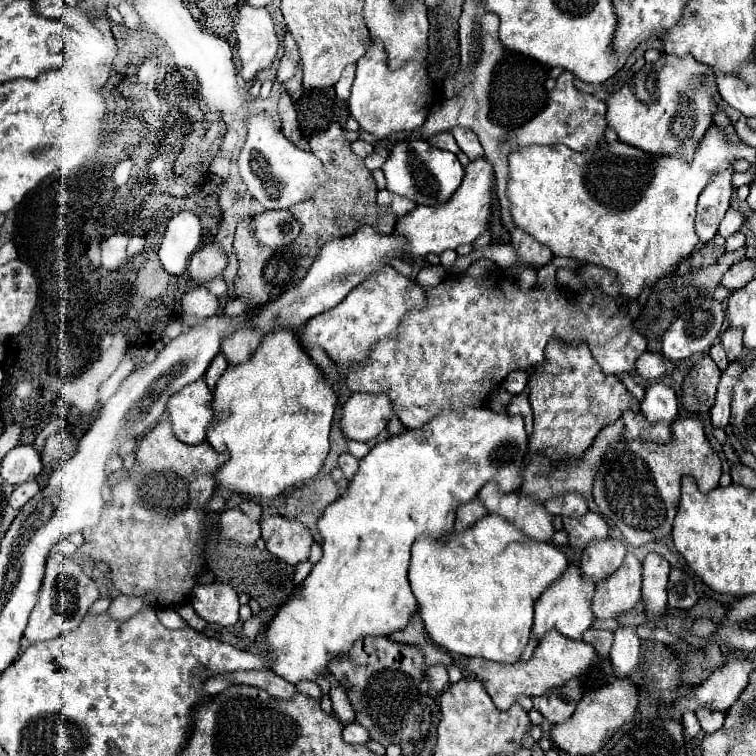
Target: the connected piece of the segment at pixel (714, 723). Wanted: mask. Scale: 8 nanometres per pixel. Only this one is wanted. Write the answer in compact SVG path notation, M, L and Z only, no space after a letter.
M700 708L700 710L696 710L696 716L698 716L700 726L702 726L702 730L704 730L706 734L720 730L722 724L724 724L724 714L722 714L722 712L714 712L714 710Z

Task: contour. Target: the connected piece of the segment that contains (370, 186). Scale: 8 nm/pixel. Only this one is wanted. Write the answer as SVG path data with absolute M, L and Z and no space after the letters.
M332 124L328 130L314 134L310 138L310 148L312 148L312 154L322 160L326 174L328 174L328 182L326 182L326 186L322 186L322 190L318 190L314 194L312 200L298 202L294 208L290 208L290 212L302 224L302 230L300 230L298 238L290 244L290 248L302 248L302 252L298 252L298 254L312 254L312 232L314 232L314 242L316 242L314 258L316 258L316 254L320 252L324 242L328 242L332 238L348 236L362 224L380 228L380 232L390 232L390 228L394 228L394 224L396 224L396 218L392 212L388 212L376 204L376 192L378 192L376 182L374 182L370 170L366 170L364 160L350 150L350 142L344 138L342 126Z

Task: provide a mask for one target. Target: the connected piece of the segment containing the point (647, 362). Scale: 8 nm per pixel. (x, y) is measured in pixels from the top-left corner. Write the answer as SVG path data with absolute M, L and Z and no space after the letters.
M644 352L636 360L636 374L642 378L658 378L664 374L664 370L666 370L666 366L664 366L664 358L660 354Z

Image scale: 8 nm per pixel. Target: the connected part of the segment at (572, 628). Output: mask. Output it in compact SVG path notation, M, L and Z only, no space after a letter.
M568 566L568 570L558 578L534 604L534 626L532 632L540 640L550 630L558 630L568 638L582 638L582 634L590 628L594 614L592 614L592 598L594 598L594 584L582 576L578 566Z

